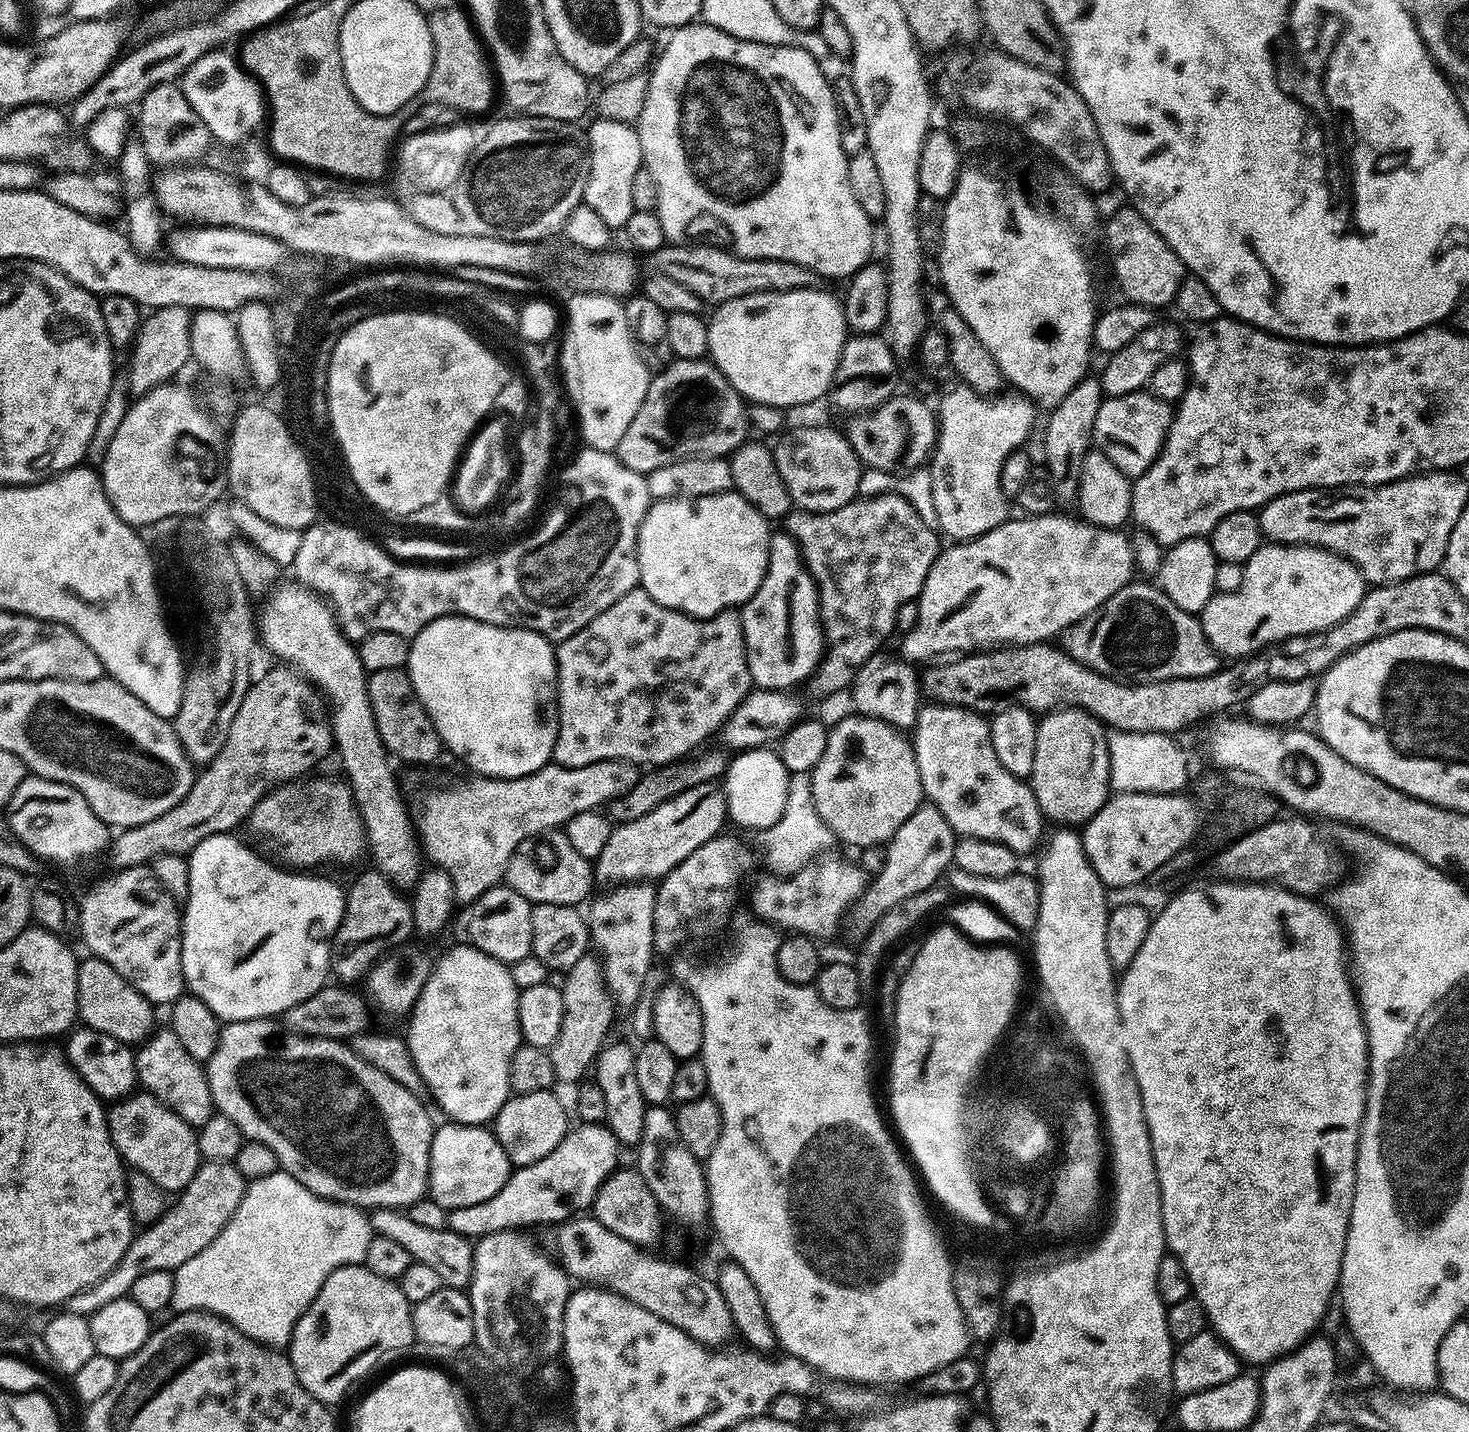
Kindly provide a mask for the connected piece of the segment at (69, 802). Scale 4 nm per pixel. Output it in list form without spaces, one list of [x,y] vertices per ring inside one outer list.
[[[29,774],[22,786],[14,790],[6,809],[8,824],[14,834],[41,861],[52,864],[76,864],[105,851],[110,843],[108,825],[90,810],[90,802],[82,798],[77,788],[48,780],[45,776]]]

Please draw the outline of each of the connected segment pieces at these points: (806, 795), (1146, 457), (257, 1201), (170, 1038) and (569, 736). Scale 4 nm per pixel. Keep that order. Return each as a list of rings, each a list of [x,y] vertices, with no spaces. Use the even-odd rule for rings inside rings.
[[[793,772],[788,782],[786,810],[782,818],[774,826],[763,829],[764,860],[771,871],[776,874],[791,874],[805,868],[813,860],[825,855],[834,844],[830,826],[822,822],[818,810],[812,801],[812,773]]]
[[[1147,390],[1107,397],[1100,402],[1092,431],[1092,444],[1129,478],[1138,477],[1154,463],[1164,448],[1173,411],[1169,401],[1160,400]]]
[[[283,1170],[270,1174],[266,1178],[258,1178],[245,1187],[242,1202],[238,1206],[238,1210],[234,1210],[230,1222],[222,1230],[222,1234],[218,1234],[218,1238],[214,1238],[214,1242],[210,1242],[210,1246],[206,1246],[206,1250],[202,1250],[202,1254],[194,1254],[194,1258],[190,1258],[190,1262],[182,1262],[182,1266],[176,1269],[171,1311],[176,1314],[212,1312],[215,1316],[230,1321],[235,1328],[242,1330],[242,1334],[246,1334],[251,1340],[256,1340],[260,1344],[269,1345],[277,1350],[283,1349],[292,1339],[298,1318],[302,1318],[302,1314],[308,1309],[310,1302],[314,1302],[318,1290],[322,1290],[322,1282],[326,1282],[326,1278],[330,1278],[330,1274],[334,1274],[334,1270],[338,1270],[342,1266],[363,1264],[373,1235],[372,1221],[365,1209],[357,1208],[354,1204],[343,1204],[337,1200],[322,1198],[318,1194],[306,1190],[306,1186],[302,1186],[302,1182],[298,1182],[290,1173]]]
[[[170,1026],[157,1027],[152,1035],[135,1049],[135,1053],[136,1078],[143,1091],[157,1096],[191,1128],[199,1130],[206,1122],[210,1122],[214,1114],[214,1105],[205,1065],[190,1058],[190,1053],[184,1049],[181,1040],[176,1037]]]
[[[639,586],[622,594],[622,598],[618,598],[618,602],[614,602],[614,606],[606,606],[606,610],[602,610],[602,614],[598,614],[598,618],[586,622],[586,626],[582,626],[582,630],[578,630],[570,638],[559,641],[555,654],[558,734],[554,742],[552,760],[567,768],[590,766],[594,762],[603,760],[630,760],[637,766],[645,766],[644,764],[667,766],[680,762],[691,757],[701,747],[699,744],[703,740],[708,739],[711,735],[713,737],[719,731],[721,725],[730,718],[730,714],[734,714],[734,710],[742,702],[742,698],[746,698],[746,694],[751,692],[754,687],[752,675],[746,662],[744,631],[740,625],[739,611],[719,612],[717,616],[712,616],[708,620],[698,620],[694,616],[687,616],[684,612],[670,610],[666,606],[654,602],[654,598],[650,598],[650,594],[646,594],[646,590]]]

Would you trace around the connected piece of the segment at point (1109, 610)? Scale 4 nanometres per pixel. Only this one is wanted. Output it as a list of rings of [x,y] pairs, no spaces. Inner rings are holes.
[[[1133,582],[1118,590],[1118,594],[1102,602],[1098,610],[1086,614],[1086,618],[1070,625],[1062,633],[1064,651],[1073,656],[1078,663],[1121,682],[1149,684],[1159,680],[1202,678],[1206,674],[1217,672],[1222,666],[1222,657],[1210,646],[1199,619],[1193,613],[1174,606],[1174,602],[1170,602],[1170,598],[1166,598],[1166,594],[1161,592],[1155,583],[1140,583],[1144,584]]]

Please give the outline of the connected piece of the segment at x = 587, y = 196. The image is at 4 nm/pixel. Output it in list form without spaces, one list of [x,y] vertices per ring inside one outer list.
[[[599,118],[593,121],[593,124],[586,128],[590,174],[586,178],[582,203],[596,211],[609,228],[620,230],[634,212],[632,183],[634,174],[638,174],[644,163],[642,142],[639,131],[633,125]]]

